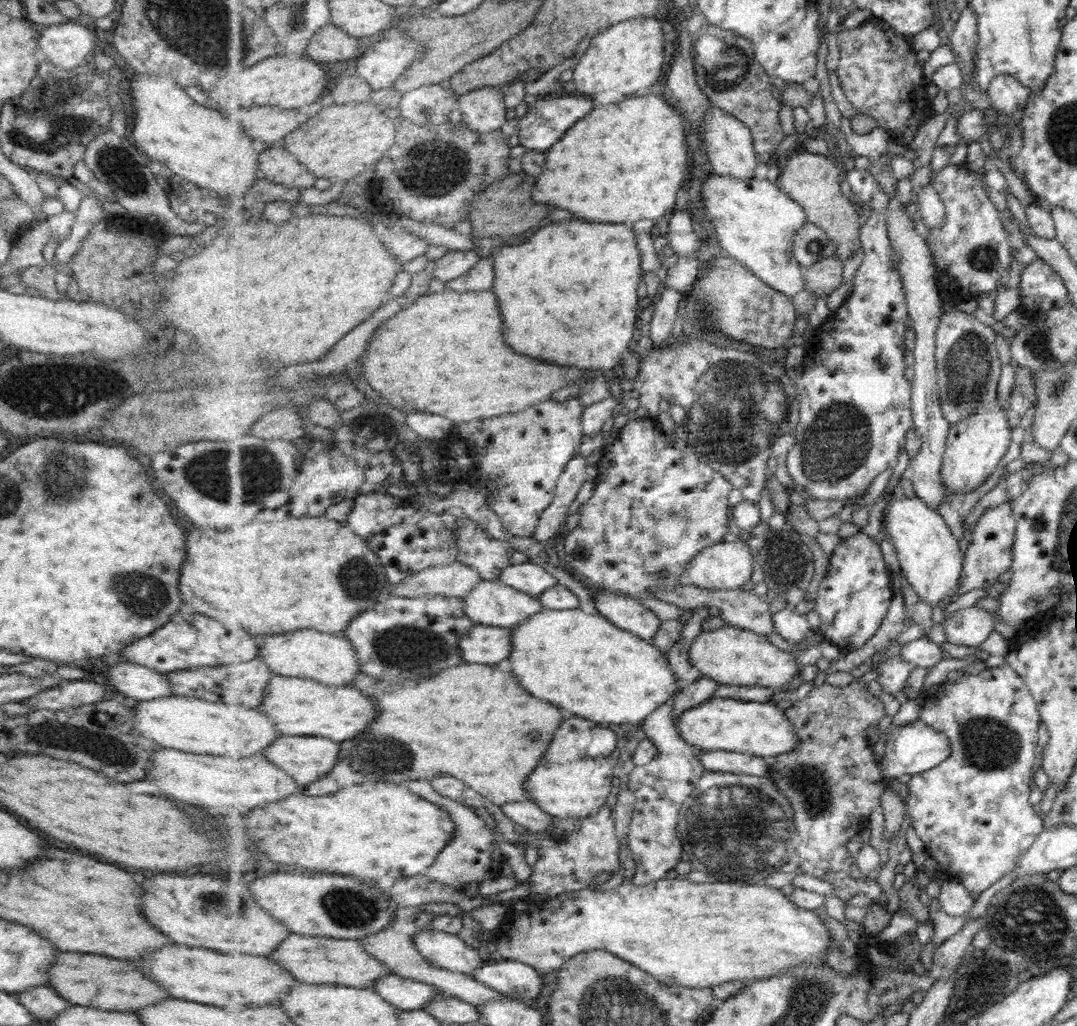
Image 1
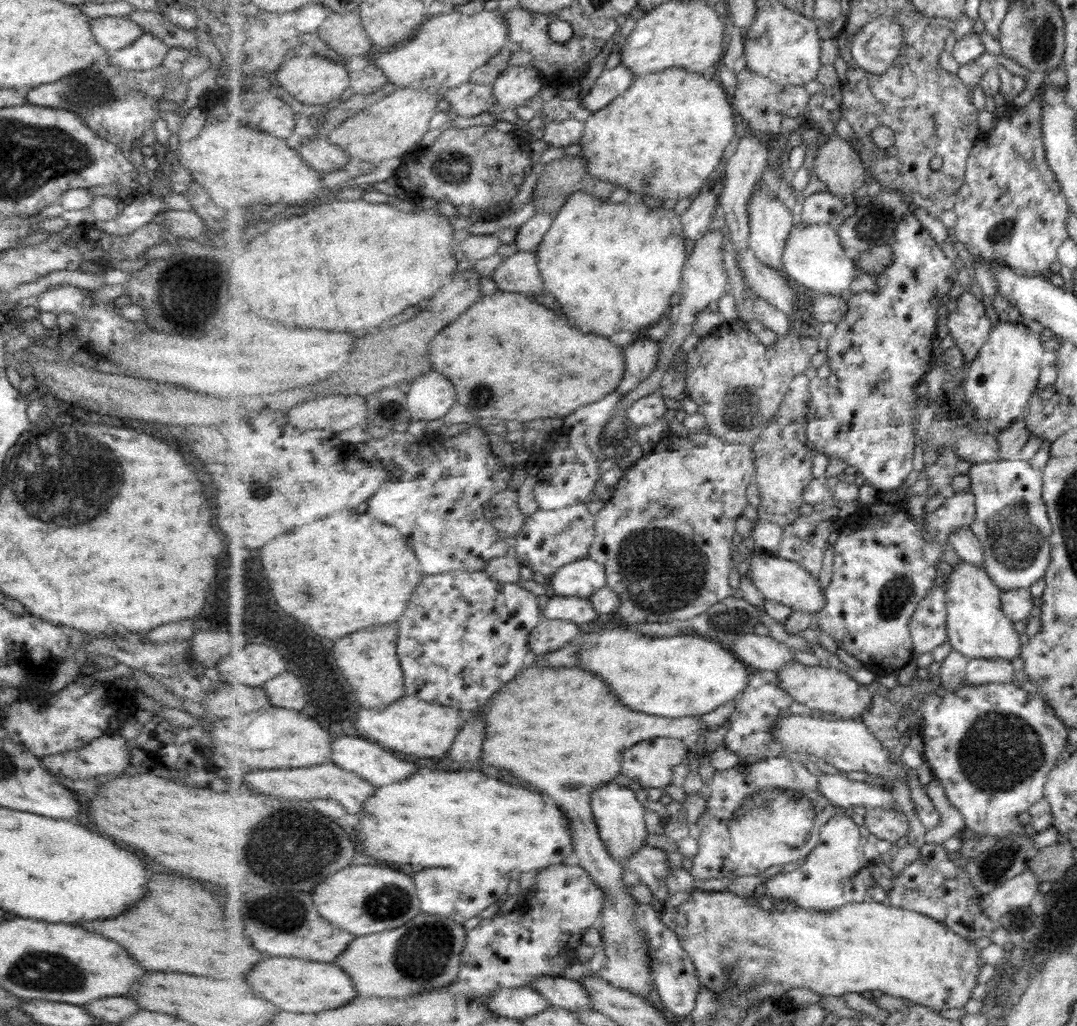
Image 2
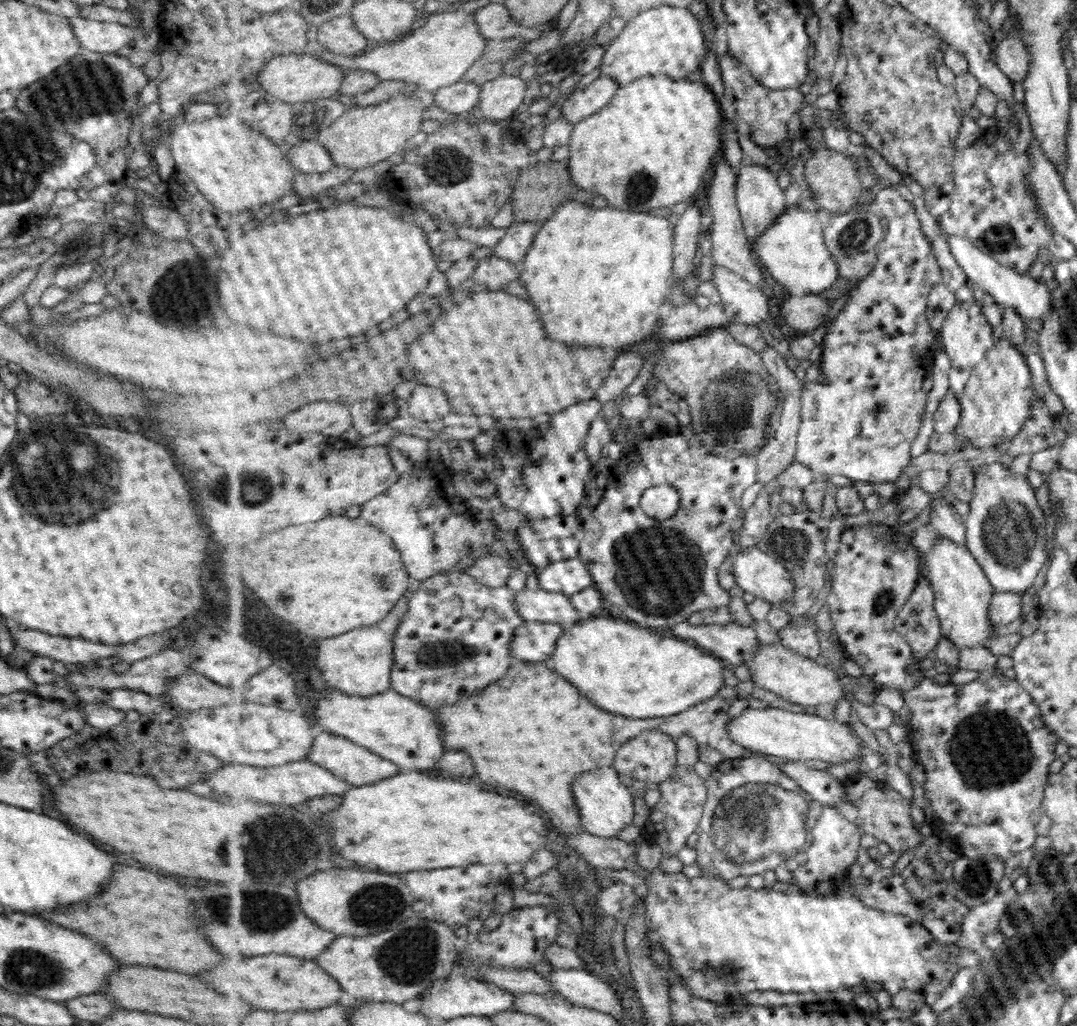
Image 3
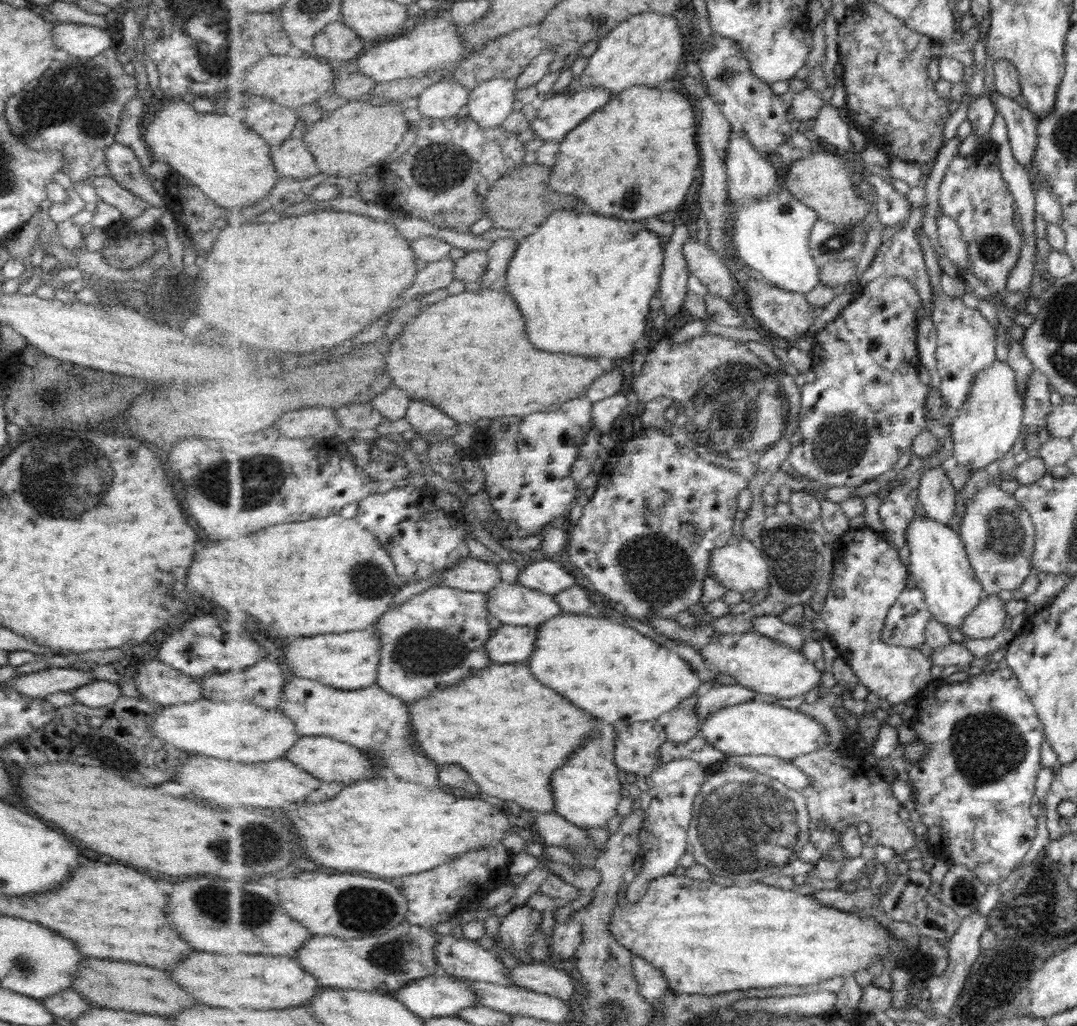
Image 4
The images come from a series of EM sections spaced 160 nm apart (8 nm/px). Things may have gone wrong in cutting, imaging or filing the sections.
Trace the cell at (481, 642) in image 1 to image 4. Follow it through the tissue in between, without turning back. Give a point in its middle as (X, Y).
(512, 644)

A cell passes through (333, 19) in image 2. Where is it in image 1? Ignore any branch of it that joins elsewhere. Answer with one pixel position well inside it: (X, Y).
(331, 45)

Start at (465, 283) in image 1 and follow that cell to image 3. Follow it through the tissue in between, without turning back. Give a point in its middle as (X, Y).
(519, 238)

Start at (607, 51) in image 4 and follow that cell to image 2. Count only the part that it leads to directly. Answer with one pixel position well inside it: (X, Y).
(689, 35)

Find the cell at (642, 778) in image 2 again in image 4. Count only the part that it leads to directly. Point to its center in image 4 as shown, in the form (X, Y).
(638, 747)

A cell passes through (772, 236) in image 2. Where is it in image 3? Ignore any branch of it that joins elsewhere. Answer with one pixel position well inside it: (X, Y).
(761, 199)

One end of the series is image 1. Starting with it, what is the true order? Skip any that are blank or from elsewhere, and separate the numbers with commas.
1, 4, 3, 2

